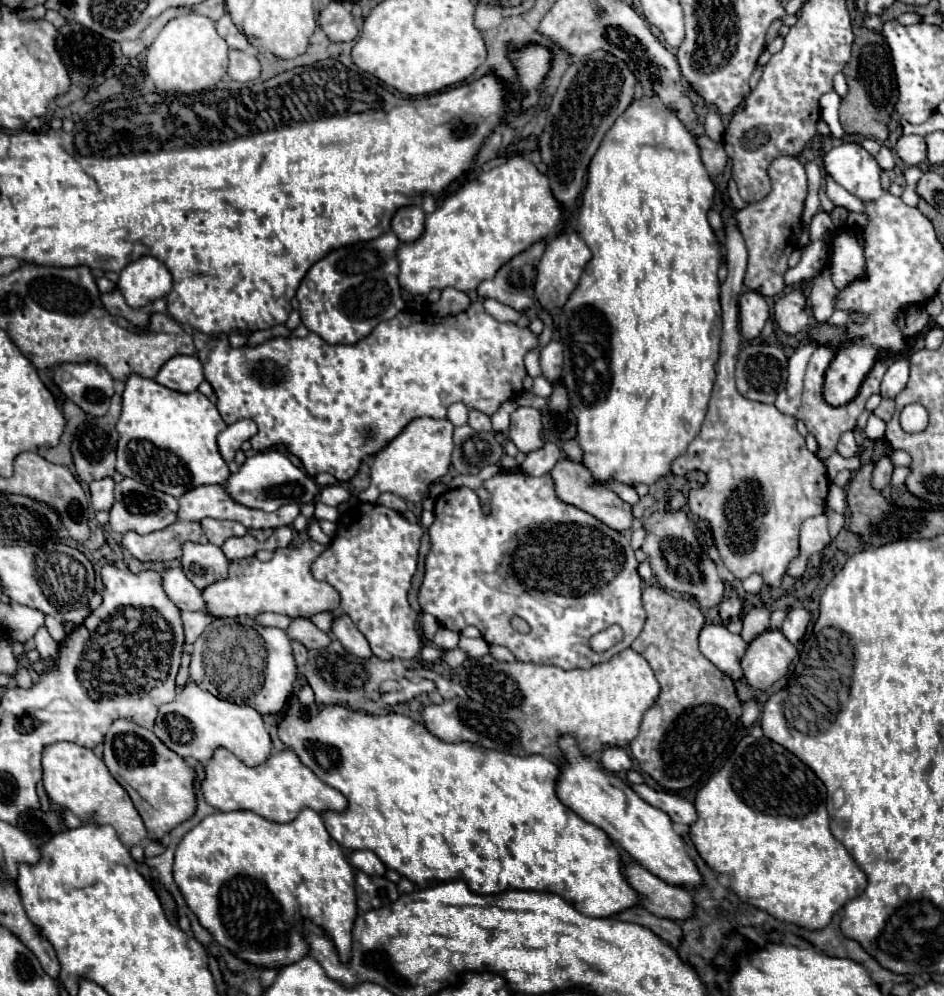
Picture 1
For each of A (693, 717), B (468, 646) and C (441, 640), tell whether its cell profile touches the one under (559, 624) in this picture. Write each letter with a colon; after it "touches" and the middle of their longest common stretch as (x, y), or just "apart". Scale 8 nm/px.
A: touches (645, 616)
B: touches (485, 641)
C: touches (449, 629)

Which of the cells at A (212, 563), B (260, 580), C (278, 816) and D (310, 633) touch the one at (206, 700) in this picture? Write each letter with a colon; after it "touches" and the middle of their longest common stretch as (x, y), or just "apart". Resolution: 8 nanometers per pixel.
A: apart
B: apart
C: touches (238, 758)
D: apart

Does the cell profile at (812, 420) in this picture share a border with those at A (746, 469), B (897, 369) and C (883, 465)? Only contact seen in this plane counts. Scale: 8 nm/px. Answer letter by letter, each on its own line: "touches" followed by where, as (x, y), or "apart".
A: touches (818, 456)
B: touches (882, 378)
C: apart

